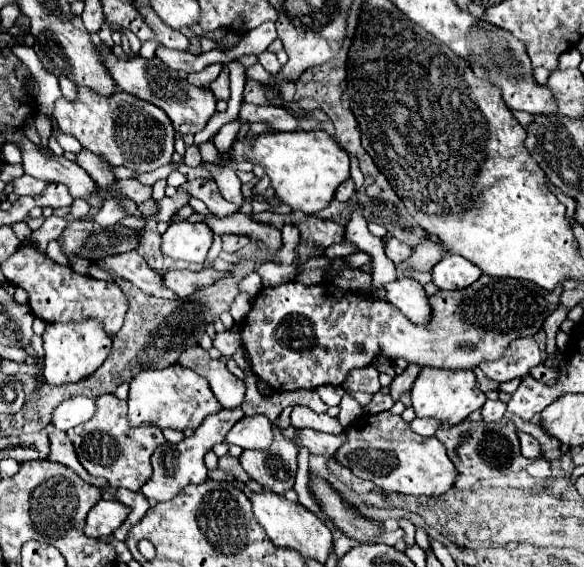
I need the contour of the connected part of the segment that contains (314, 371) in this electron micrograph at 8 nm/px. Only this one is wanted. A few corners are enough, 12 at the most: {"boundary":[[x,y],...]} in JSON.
{"boundary":[[481,275],[427,325],[333,283],[265,287],[241,327],[275,391],[379,357],[449,371],[531,337],[563,289]]}

